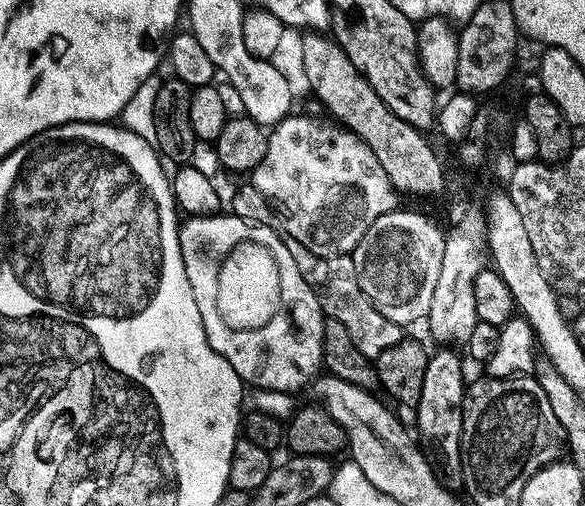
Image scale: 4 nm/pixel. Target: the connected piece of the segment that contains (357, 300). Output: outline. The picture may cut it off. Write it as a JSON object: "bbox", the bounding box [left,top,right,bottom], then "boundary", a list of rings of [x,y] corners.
{"bbox":[286,238,404,359],"boundary":[[[287,238],[286,243],[297,268],[301,268],[301,276],[305,276],[305,280],[319,297],[324,315],[328,319],[345,324],[346,331],[365,357],[377,359],[381,356],[381,352],[385,352],[385,348],[393,348],[393,344],[403,339],[404,327],[381,316],[381,312],[377,312],[377,308],[368,300],[365,292],[361,292],[361,284],[357,280],[357,268],[348,255],[335,254],[331,258],[322,258],[309,252],[309,248],[305,248],[305,244],[300,244],[298,240]]]}

